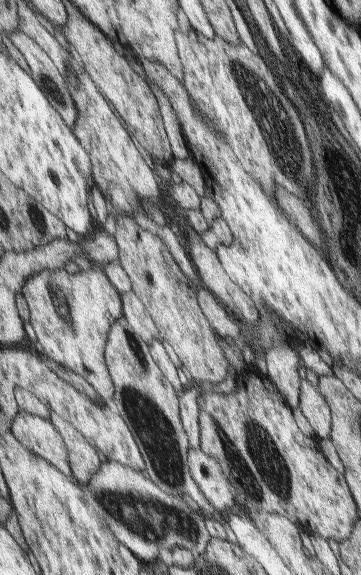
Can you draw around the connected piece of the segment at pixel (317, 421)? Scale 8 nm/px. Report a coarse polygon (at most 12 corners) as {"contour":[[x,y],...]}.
{"contour":[[304,380],[303,416],[312,436],[329,438],[330,410],[318,387]]}

